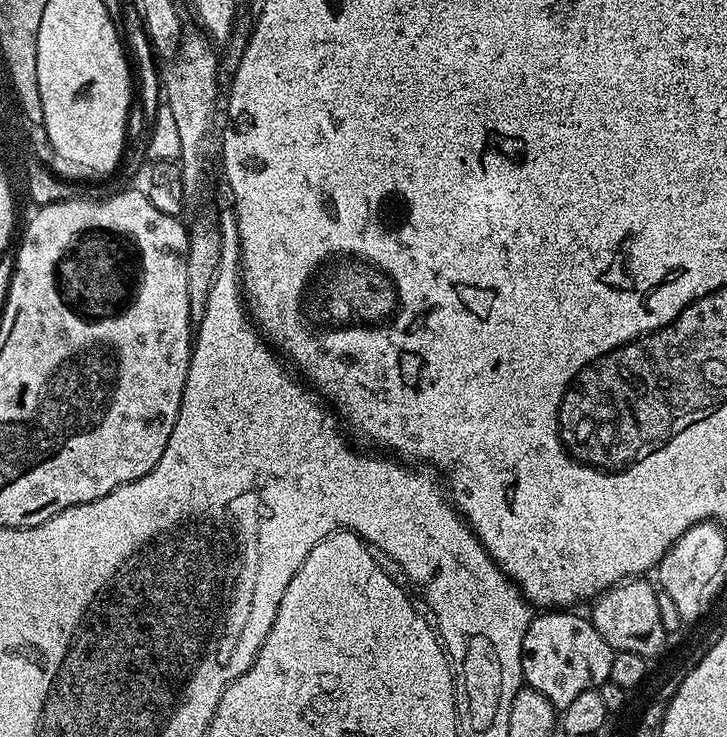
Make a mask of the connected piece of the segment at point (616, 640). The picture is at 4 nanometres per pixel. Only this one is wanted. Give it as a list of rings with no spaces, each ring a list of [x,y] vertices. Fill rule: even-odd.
[[[629,578],[613,588],[607,588],[591,601],[590,619],[593,626],[606,638],[616,652],[629,652],[645,658],[653,658],[664,648],[666,633],[662,618],[658,615],[657,589],[647,584],[644,578]]]

